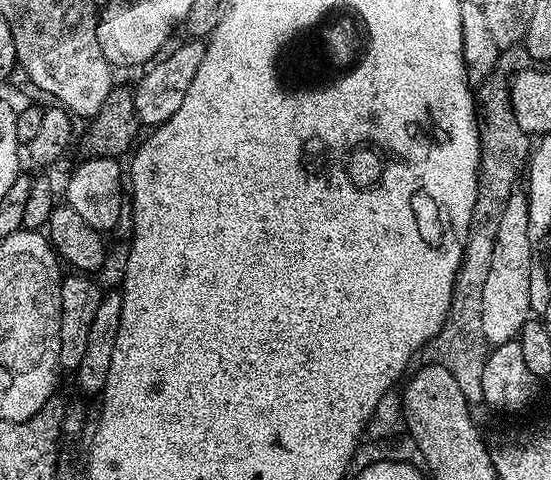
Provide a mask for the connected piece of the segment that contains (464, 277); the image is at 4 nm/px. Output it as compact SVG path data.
M512 47L500 52L497 63L491 68L491 72L482 78L483 86L477 89L477 105L481 110L481 156L479 158L479 194L473 207L473 215L469 223L469 235L463 248L463 258L459 264L459 270L453 283L449 311L445 315L442 327L437 335L432 337L425 346L428 358L433 359L434 364L445 367L453 380L460 385L461 392L469 403L482 402L481 374L485 371L485 363L489 346L485 339L485 327L481 323L481 299L485 299L485 279L489 279L489 267L493 267L493 247L497 243L497 231L501 223L501 215L505 215L505 203L509 203L509 195L517 187L518 179L528 164L533 148L532 138L521 126L517 124L517 115L513 115L513 103L511 102L511 78L520 73L522 69L532 64L529 51L523 47Z

